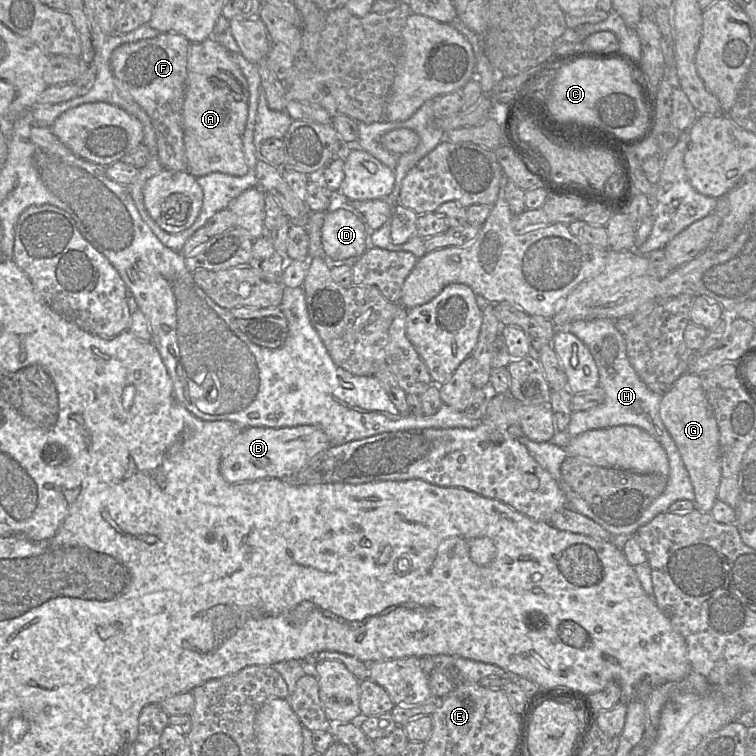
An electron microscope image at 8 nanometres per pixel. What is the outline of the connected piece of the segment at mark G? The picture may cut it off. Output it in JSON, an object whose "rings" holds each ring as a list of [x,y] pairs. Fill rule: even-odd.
{"rings":[[[686,373],[662,395],[659,407],[661,420],[676,444],[694,489],[695,509],[710,512],[717,501],[721,479],[719,429],[702,388],[702,377]]]}

